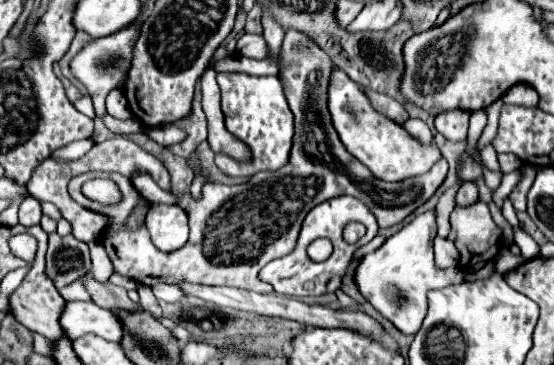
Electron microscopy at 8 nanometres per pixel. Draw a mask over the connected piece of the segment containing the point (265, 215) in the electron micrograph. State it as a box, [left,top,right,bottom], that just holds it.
[68,30,448,294]

